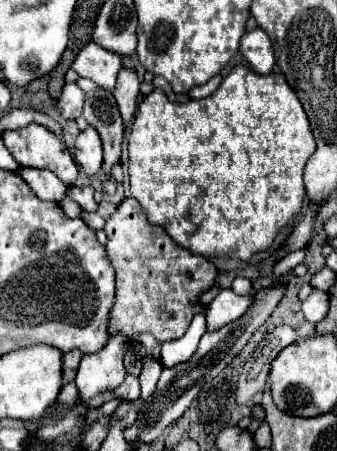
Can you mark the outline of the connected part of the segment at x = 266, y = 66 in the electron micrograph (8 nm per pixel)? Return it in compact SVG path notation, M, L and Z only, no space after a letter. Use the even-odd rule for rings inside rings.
M260 27L250 33L244 33L244 37L240 41L240 53L254 67L254 71L262 73L262 75L270 73L276 63L272 41Z

